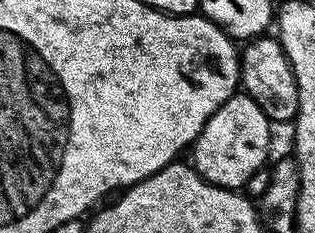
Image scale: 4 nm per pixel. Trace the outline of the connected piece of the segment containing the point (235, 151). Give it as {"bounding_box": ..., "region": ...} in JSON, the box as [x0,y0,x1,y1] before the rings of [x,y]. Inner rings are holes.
{"bounding_box":[192,93,272,189],"region":[[[236,93],[204,125],[198,138],[192,144],[194,160],[192,166],[203,179],[218,187],[231,189],[245,188],[248,177],[252,173],[263,170],[267,166],[266,154],[270,151],[270,130],[272,124],[266,114],[244,93]]]}

